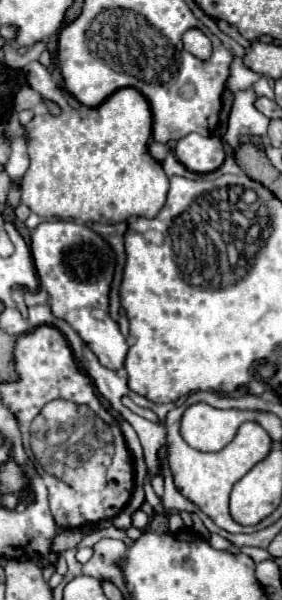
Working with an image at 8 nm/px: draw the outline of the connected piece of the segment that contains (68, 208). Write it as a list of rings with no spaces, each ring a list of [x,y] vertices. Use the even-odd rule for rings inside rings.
[[[31,61],[29,65],[25,65],[21,69],[21,73],[29,85],[31,85],[31,81],[35,81],[33,89],[37,89],[39,93],[43,93],[45,99],[55,101],[63,109],[61,115],[57,115],[57,117],[53,117],[49,113],[35,115],[25,125],[27,137],[29,137],[27,147],[29,147],[31,165],[21,183],[21,203],[25,203],[33,213],[37,213],[41,217],[75,219],[81,223],[87,223],[87,221],[99,221],[99,223],[117,223],[119,221],[121,223],[133,215],[155,217],[165,203],[167,189],[169,189],[169,177],[165,175],[161,163],[149,155],[147,143],[151,137],[153,115],[151,115],[151,107],[149,107],[147,99],[133,87],[123,87],[123,89],[115,91],[115,95],[111,95],[99,107],[73,109],[61,95],[61,89],[53,83],[47,67],[43,67],[39,61]],[[119,99],[129,99],[129,103],[131,103],[129,123],[123,127],[121,127],[123,109],[119,105],[121,103]]]

